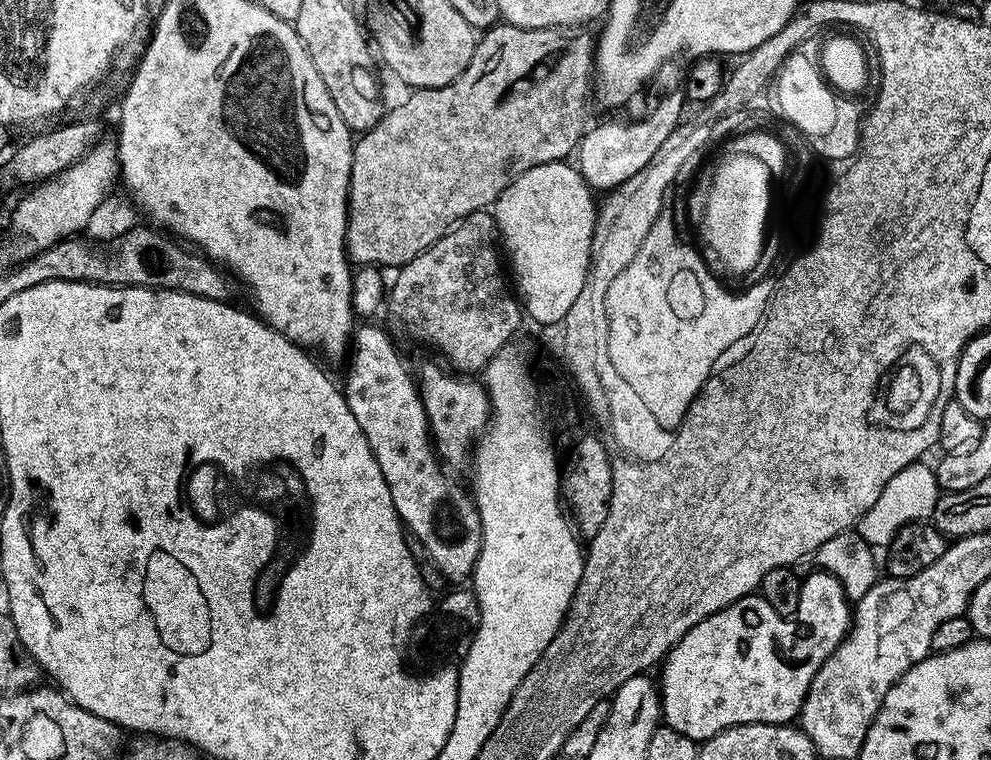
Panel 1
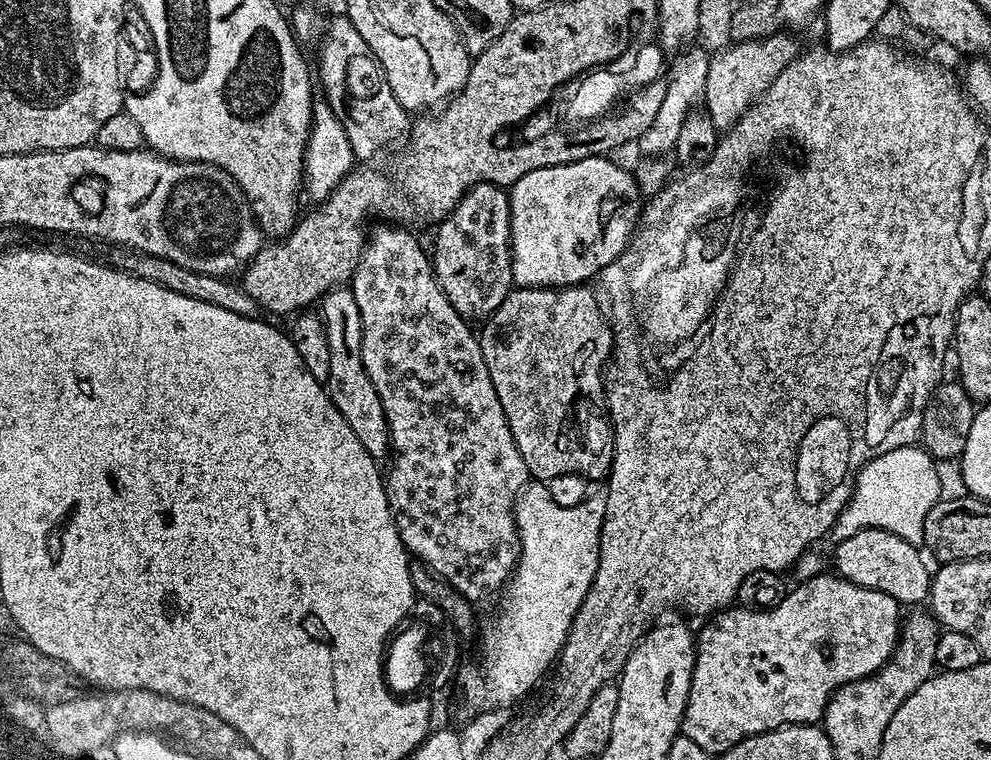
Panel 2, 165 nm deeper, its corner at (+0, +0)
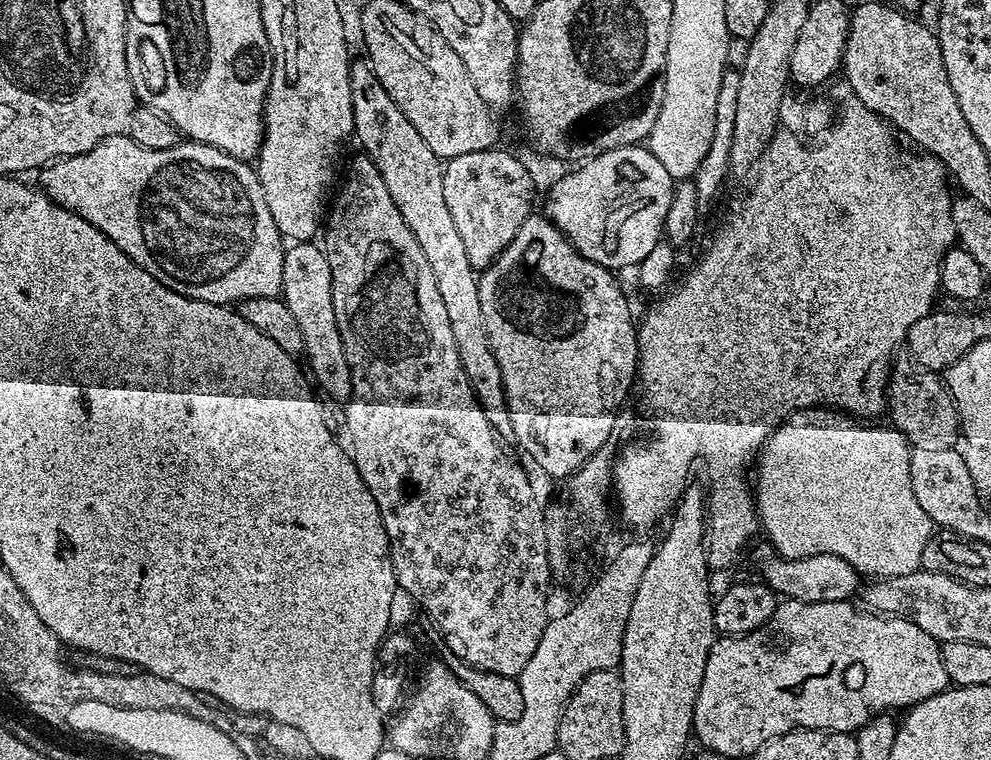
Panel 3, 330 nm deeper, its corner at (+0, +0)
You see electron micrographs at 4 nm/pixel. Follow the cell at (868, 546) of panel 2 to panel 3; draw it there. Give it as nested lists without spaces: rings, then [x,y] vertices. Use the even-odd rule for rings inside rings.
[[[766,542],[755,545],[754,558],[762,574],[761,579],[777,595],[785,599],[802,602],[834,602],[849,601],[856,590],[859,591],[861,575],[856,568],[850,566],[844,558],[838,555],[818,554],[809,558],[785,560]]]

